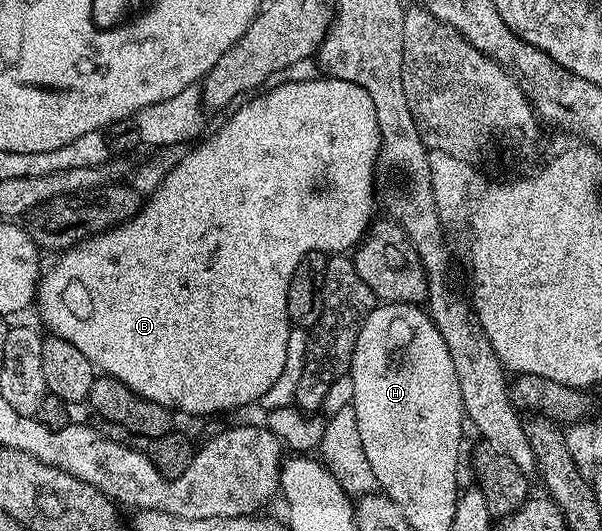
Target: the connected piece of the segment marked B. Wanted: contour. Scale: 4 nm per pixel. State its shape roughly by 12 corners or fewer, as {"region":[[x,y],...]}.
{"region":[[253,95],[37,286],[178,414],[267,396],[299,259],[361,244],[381,136]]}

